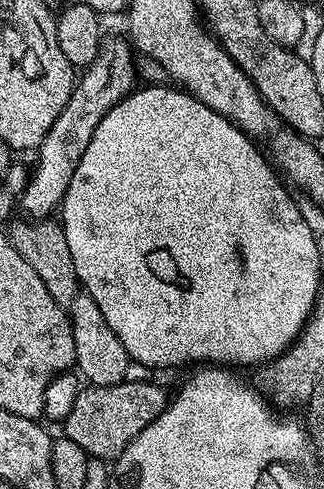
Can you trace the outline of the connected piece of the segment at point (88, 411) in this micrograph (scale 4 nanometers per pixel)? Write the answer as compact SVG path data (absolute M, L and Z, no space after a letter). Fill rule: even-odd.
M126 379L114 385L86 384L71 407L71 415L63 422L63 435L71 443L79 443L90 458L109 463L120 457L132 441L168 407L171 393L153 381Z

